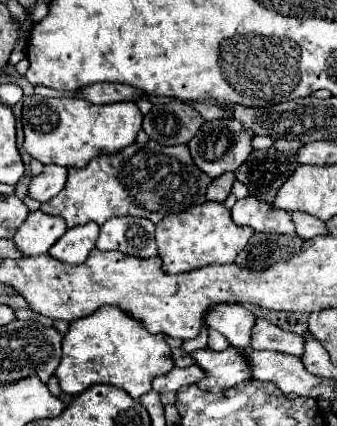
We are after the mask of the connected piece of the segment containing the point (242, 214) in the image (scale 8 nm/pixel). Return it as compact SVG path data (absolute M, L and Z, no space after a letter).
M245 196L233 206L233 222L239 226L249 226L259 232L283 232L293 234L293 220L287 210L275 208L257 196Z

